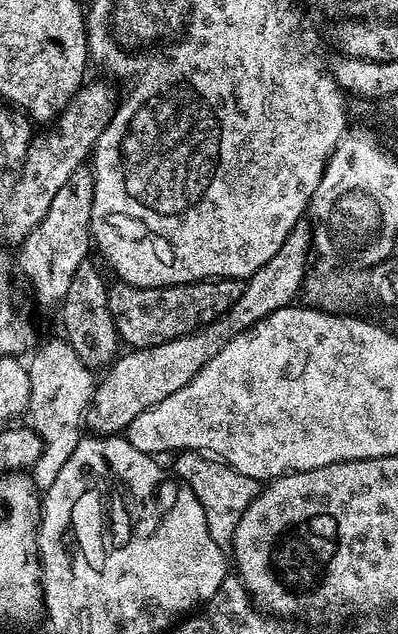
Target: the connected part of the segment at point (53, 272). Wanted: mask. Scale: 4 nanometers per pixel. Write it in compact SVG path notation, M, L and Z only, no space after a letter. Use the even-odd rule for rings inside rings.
M85 168L76 170L71 176L71 180L67 180L67 184L63 184L63 188L59 188L55 200L51 200L51 208L47 208L47 216L43 216L41 223L26 236L24 242L20 243L21 255L18 256L17 262L21 265L26 280L37 289L39 301L60 303L67 294L71 278L74 276L76 269L79 268L80 262L85 260L90 253L88 252L89 246L91 250L89 221L91 220L92 203L93 179L90 171Z

